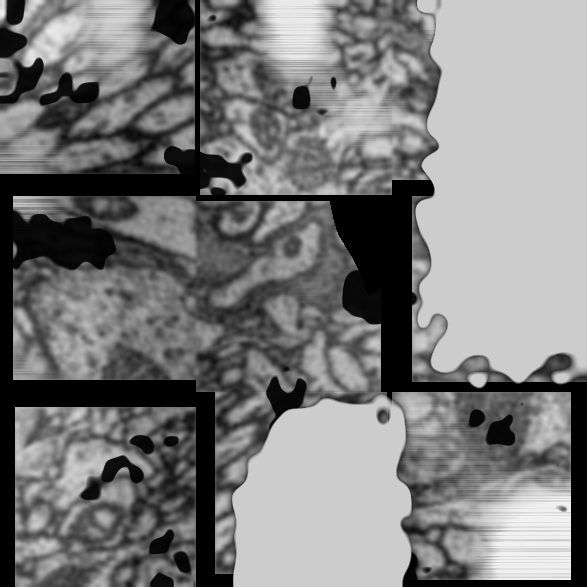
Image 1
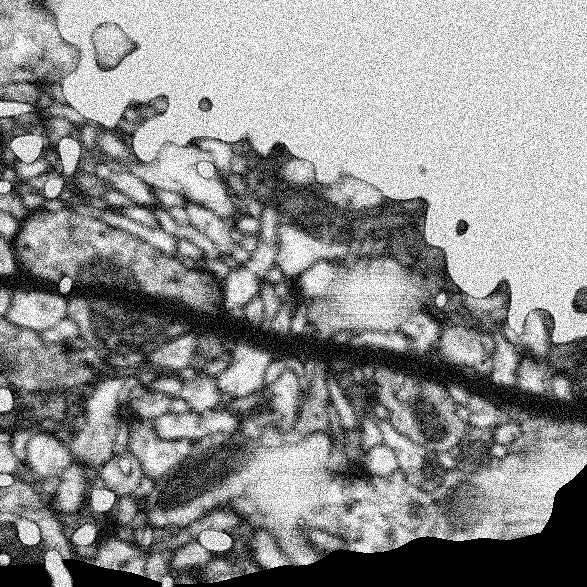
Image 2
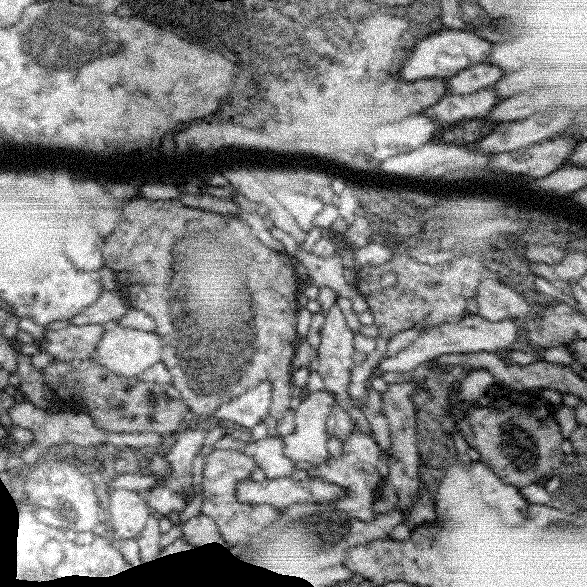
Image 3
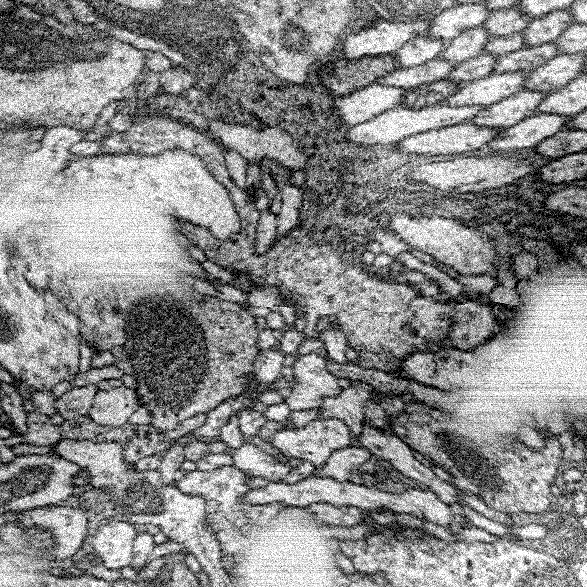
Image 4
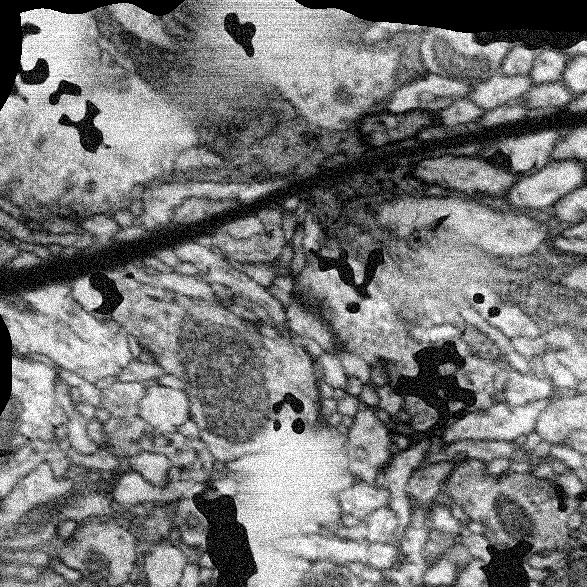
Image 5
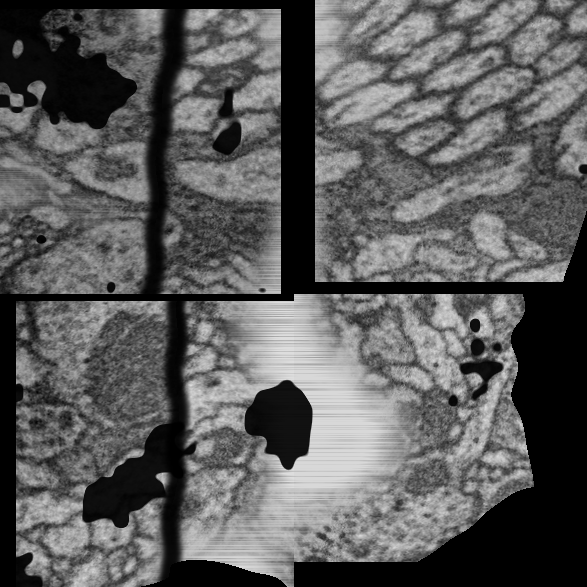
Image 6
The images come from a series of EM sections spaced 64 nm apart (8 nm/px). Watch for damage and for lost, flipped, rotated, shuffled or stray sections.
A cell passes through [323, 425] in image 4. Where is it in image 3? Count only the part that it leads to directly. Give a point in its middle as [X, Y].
[339, 421]

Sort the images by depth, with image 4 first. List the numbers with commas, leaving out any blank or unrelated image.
4, 5, 3, 2, 1, 6

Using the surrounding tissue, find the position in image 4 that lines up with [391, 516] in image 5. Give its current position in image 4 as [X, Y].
[351, 454]

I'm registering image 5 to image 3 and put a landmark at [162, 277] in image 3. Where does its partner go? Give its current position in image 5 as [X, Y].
[175, 345]

